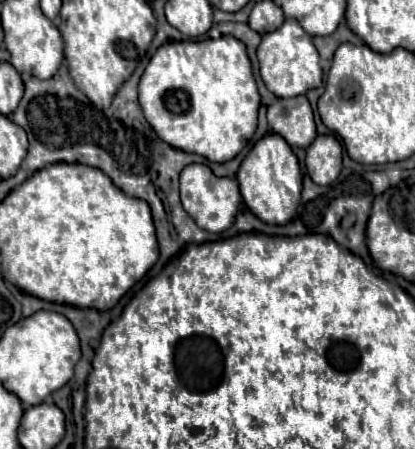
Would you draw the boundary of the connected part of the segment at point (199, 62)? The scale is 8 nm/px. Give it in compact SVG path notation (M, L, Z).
M224 36L218 40L206 38L196 42L168 42L150 58L138 86L140 106L146 120L156 130L158 138L172 148L206 156L212 162L232 160L252 138L260 108L260 94L252 76L252 66L246 48L240 40Z

